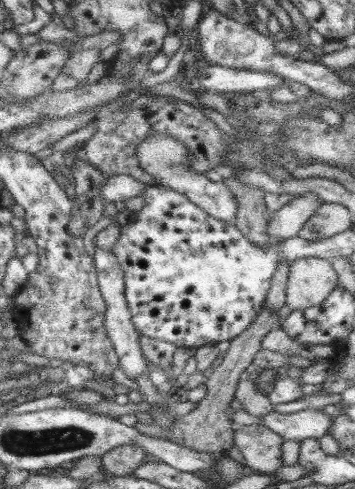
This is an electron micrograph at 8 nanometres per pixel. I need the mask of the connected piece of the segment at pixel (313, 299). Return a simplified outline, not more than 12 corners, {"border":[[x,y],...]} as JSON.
{"border":[[325,259],[288,264],[285,304],[322,303],[338,284]]}

